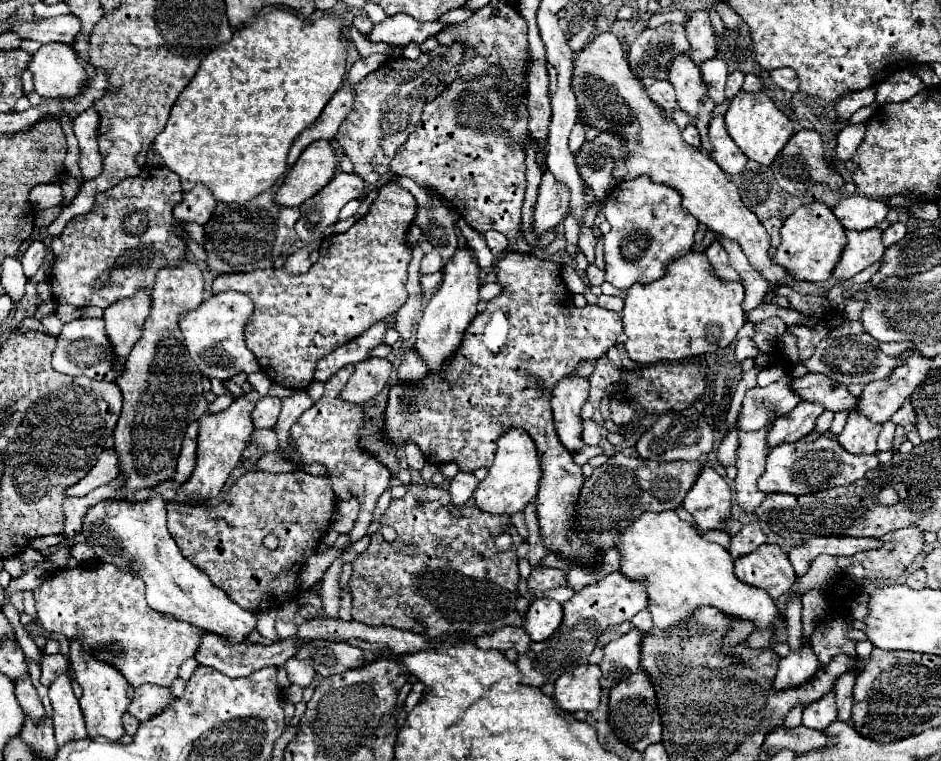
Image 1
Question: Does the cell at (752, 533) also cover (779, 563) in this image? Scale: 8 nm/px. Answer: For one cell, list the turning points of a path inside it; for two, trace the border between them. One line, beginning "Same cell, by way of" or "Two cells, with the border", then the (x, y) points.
Two cells, with the border (733, 559), (743, 557), (748, 553), (753, 553), (756, 549), (758, 549), (758, 547), (760, 547), (760, 545), (766, 543)

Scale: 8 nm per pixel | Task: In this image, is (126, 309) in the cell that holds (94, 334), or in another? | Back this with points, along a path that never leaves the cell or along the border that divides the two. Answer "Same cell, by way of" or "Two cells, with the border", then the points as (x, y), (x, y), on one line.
Two cells, with the border (103, 319), (105, 321), (105, 330), (113, 353), (113, 370), (115, 370), (115, 372), (118, 373)

